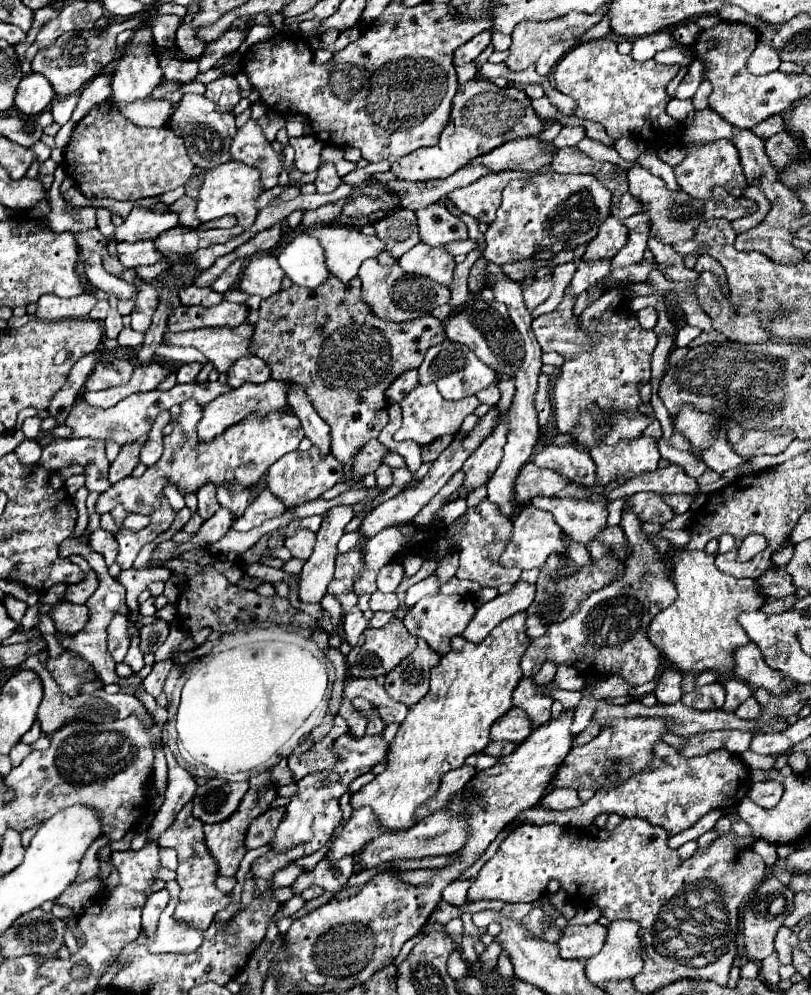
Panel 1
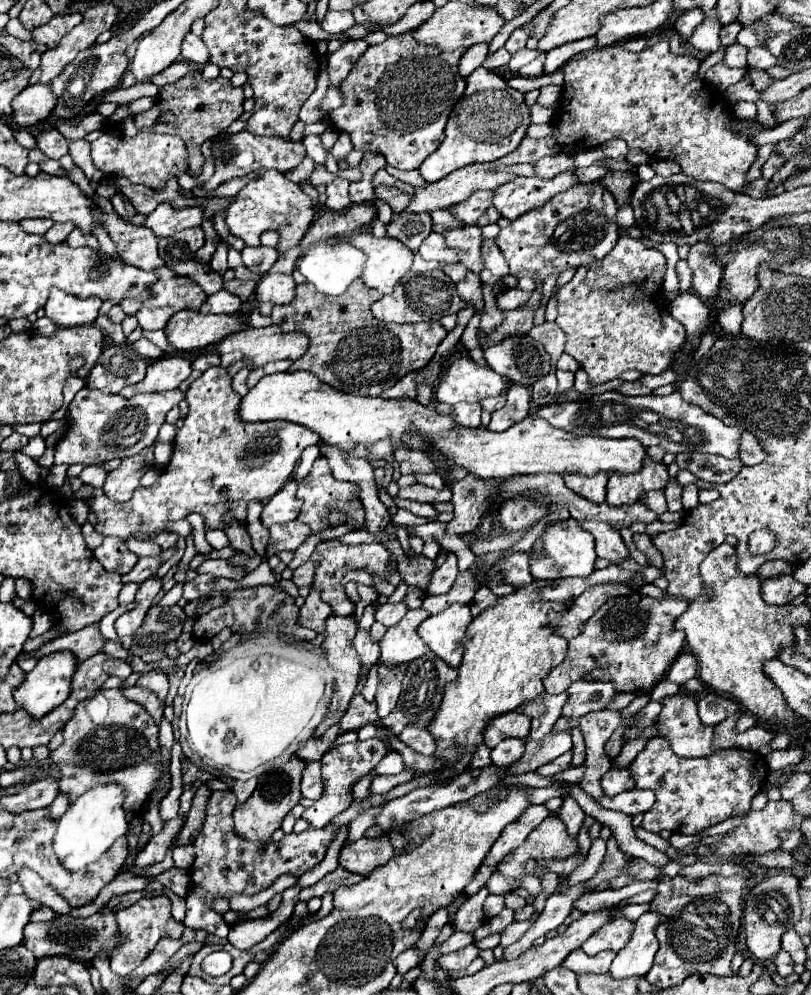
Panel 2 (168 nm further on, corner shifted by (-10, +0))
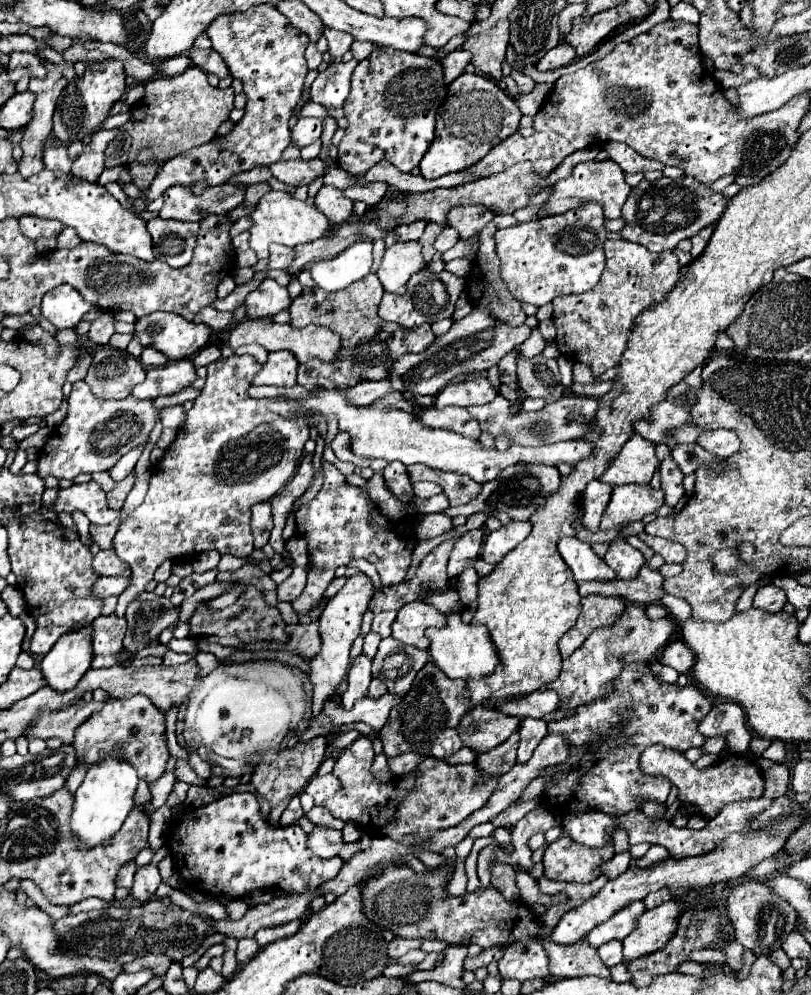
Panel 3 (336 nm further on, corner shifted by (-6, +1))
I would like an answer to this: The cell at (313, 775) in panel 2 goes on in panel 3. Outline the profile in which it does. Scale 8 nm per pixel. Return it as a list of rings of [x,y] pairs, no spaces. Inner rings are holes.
[[[325,774],[325,776],[315,776],[309,786],[305,788],[305,792],[309,796],[313,796],[315,806],[323,806],[323,802],[327,798],[331,798],[335,792],[339,792],[339,780],[333,774]]]

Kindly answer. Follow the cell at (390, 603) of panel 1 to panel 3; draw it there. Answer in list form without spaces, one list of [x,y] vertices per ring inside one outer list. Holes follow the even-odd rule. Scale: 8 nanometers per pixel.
[[[395,610],[375,614],[373,624],[371,624],[371,630],[373,630],[373,632],[377,632],[381,638],[389,638],[389,636],[391,636],[391,624],[393,624],[395,616],[397,616],[397,612],[395,612]]]

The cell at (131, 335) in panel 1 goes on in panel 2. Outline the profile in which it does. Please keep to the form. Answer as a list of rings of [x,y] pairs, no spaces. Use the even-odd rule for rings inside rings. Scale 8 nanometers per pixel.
[[[145,337],[137,339],[131,347],[133,347],[133,350],[137,351],[137,354],[141,355],[141,357],[145,357],[145,359],[157,359],[157,357],[163,355],[163,351],[157,349],[157,347],[155,347],[151,341],[147,341]]]

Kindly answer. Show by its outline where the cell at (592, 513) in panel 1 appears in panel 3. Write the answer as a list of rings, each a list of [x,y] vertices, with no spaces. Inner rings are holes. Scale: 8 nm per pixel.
[[[617,540],[611,544],[611,550],[605,554],[605,564],[619,572],[621,580],[631,580],[637,578],[639,570],[645,564],[645,558],[639,550],[629,546],[625,540]]]

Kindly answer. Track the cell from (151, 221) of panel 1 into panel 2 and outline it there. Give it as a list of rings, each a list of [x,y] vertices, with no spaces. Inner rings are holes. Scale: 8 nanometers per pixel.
[[[169,203],[157,205],[153,213],[145,217],[145,227],[153,229],[157,237],[167,237],[177,231],[197,227],[203,221],[203,209],[201,207],[185,207],[185,209],[173,209]]]

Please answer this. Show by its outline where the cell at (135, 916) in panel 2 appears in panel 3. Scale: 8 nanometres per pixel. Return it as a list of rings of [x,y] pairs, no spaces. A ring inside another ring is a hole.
[[[143,956],[131,964],[125,964],[125,972],[139,972],[139,970],[153,970],[153,978],[165,976],[171,966],[171,960],[167,956]]]

